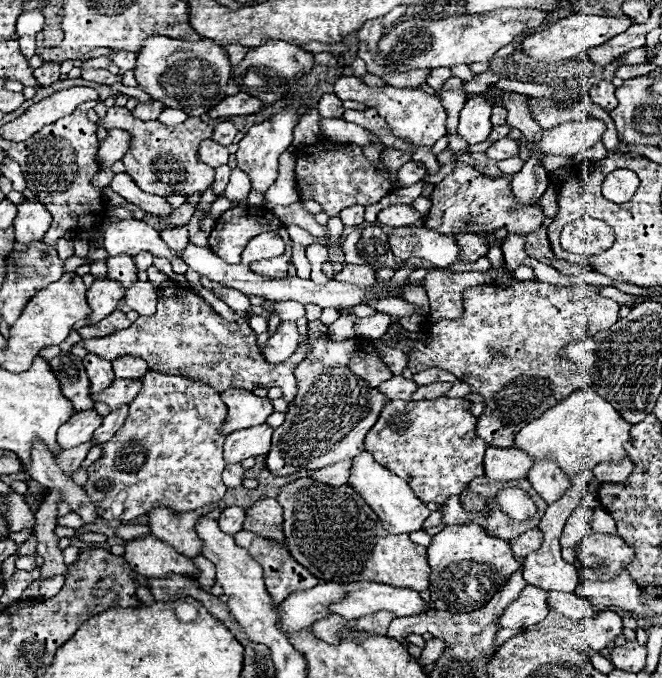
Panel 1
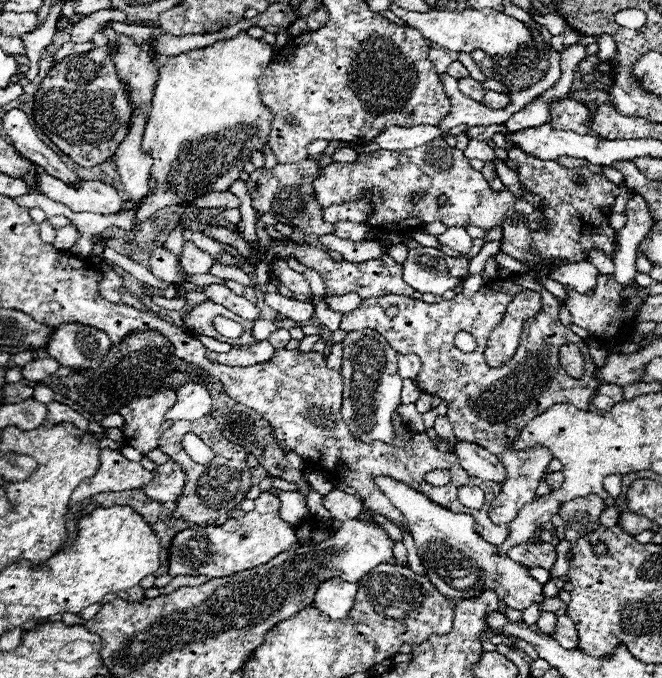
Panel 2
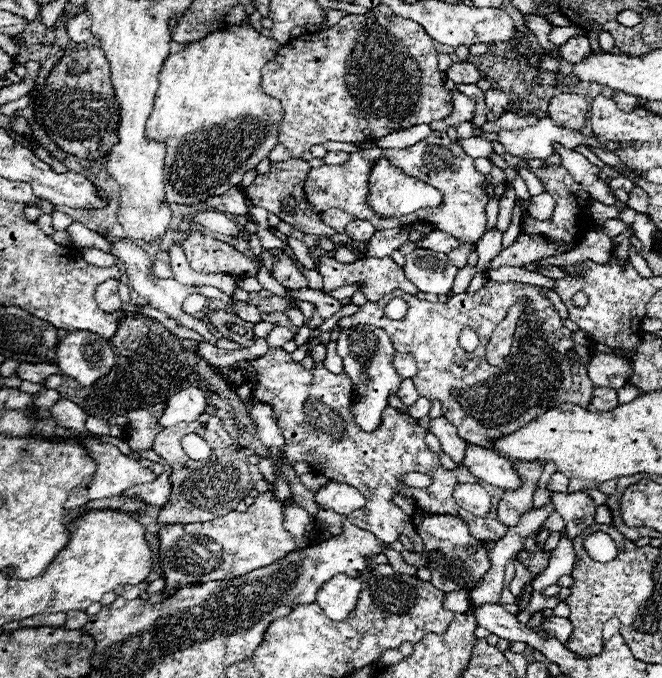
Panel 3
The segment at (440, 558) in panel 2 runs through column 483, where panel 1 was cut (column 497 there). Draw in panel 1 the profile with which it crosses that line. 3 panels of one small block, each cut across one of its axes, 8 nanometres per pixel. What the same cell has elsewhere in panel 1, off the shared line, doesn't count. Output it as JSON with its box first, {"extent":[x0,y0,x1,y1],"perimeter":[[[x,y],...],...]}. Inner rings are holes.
{"extent":[428,522,520,614],"perimeter":[[[476,522],[444,526],[428,546],[428,562],[432,568],[432,602],[436,610],[446,610],[452,614],[464,614],[484,606],[506,584],[506,580],[518,570],[520,564],[514,558],[508,542],[490,536]]]}

